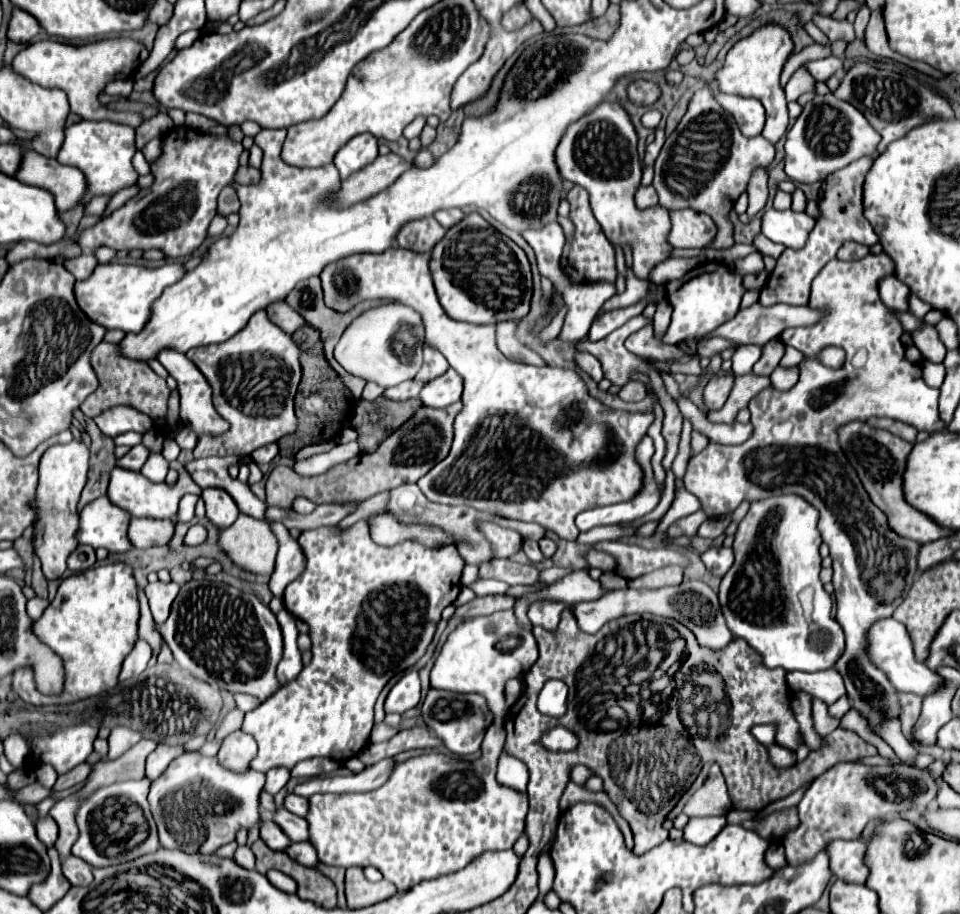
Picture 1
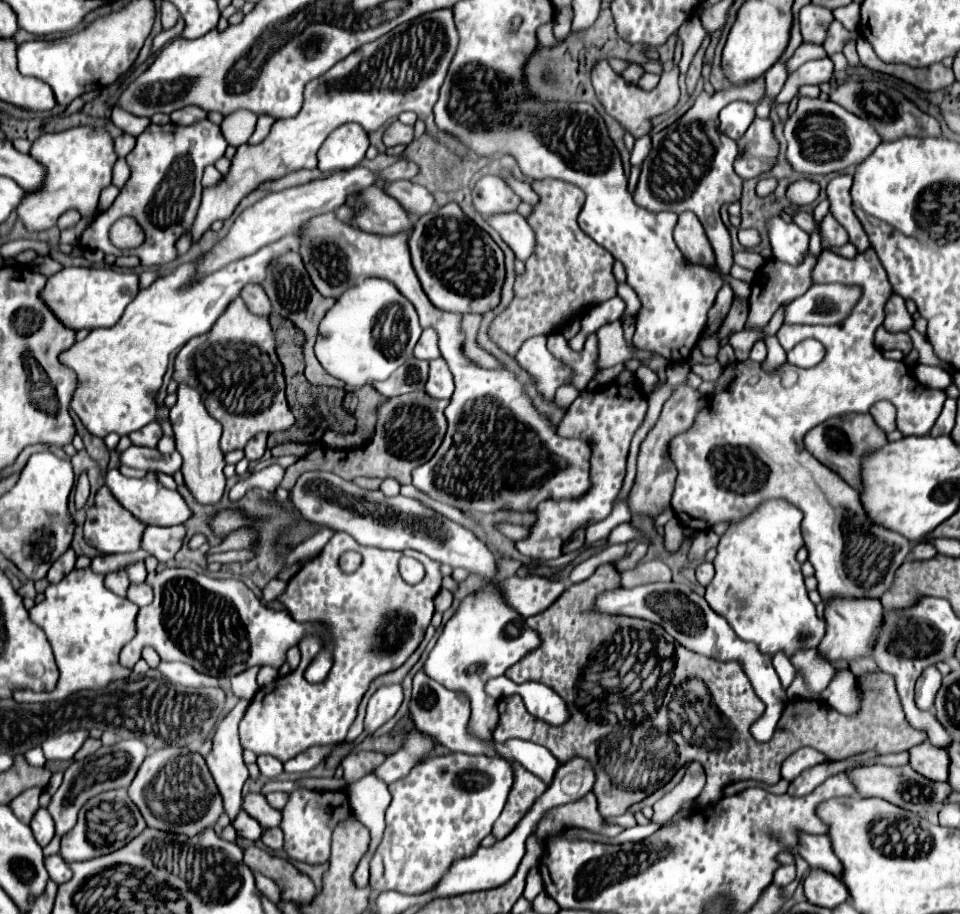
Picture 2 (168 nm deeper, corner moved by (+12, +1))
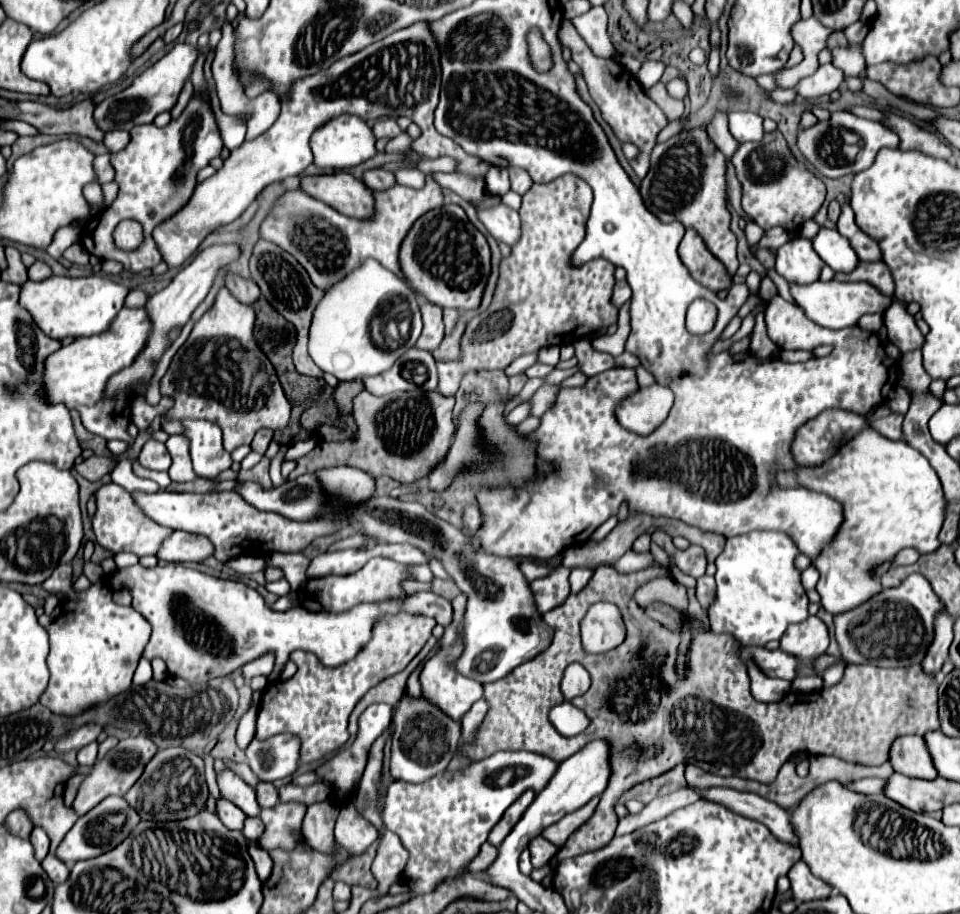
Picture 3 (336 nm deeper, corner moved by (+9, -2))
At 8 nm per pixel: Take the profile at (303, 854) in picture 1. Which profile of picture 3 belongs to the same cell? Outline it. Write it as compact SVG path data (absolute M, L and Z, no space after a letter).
M247 817L245 819L245 829L243 835L249 841L259 841L263 837L263 821L259 817Z

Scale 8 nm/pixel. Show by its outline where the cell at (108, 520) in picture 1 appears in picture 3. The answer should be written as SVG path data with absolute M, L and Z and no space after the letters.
M105 483L101 485L97 491L97 511L93 515L93 531L95 531L95 537L97 537L97 543L111 551L113 555L115 553L121 553L121 551L129 551L129 553L135 553L137 557L143 557L143 555L155 555L161 541L171 535L173 531L167 529L167 527L161 527L157 525L155 521L151 521L149 517L145 517L141 513L141 509L133 503L131 495L127 491L123 491L123 487L115 485L115 483Z

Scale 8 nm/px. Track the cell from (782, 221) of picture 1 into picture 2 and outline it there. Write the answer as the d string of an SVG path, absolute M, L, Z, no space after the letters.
M776 218L770 224L770 244L772 256L786 264L800 264L808 252L810 236L798 228L796 224L786 224L784 220Z

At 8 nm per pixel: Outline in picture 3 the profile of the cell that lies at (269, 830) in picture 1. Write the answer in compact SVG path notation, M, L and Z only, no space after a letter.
M219 799L219 801L217 801L217 813L219 813L221 823L223 823L227 829L243 831L243 823L245 823L245 817L247 817L247 815L243 815L243 811L241 811L239 807L235 807L231 801Z

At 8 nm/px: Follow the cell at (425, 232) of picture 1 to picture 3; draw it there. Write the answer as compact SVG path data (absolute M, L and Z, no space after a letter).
M349 173L305 177L301 181L301 189L347 217L363 221L371 219L375 213L373 191L361 179L355 179Z

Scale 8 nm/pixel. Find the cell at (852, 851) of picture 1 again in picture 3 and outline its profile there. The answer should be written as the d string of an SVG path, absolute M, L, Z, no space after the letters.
M713 787L713 789L707 789L703 793L697 789L697 793L703 799L723 803L741 815L747 815L751 819L761 821L763 825L769 827L769 831L773 831L773 835L779 841L799 847L799 839L795 835L795 827L791 823L791 815L787 809L775 807L775 803L771 803L771 801L767 801L755 793L735 791L735 789L727 789L727 787Z

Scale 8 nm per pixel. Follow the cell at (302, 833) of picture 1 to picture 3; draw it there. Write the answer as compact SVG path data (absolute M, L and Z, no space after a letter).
M223 771L217 777L217 783L219 783L223 799L233 801L237 807L243 809L247 817L259 817L261 807L255 799L255 789L249 787L241 777L237 777L233 771Z

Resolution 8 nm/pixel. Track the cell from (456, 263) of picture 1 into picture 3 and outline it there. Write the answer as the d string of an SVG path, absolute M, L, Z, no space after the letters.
M441 205L421 215L417 223L411 227L411 231L407 233L407 237L403 239L399 259L401 259L401 269L407 281L429 303L435 303L443 309L449 307L459 311L471 311L481 305L487 277L491 275L491 249L483 233L467 219L465 211L459 205Z

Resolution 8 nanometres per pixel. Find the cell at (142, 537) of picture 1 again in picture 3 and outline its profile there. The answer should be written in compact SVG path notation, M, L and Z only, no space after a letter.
M173 531L165 541L163 547L157 551L159 561L167 563L187 563L187 561L203 561L213 555L213 543L207 541L203 535Z

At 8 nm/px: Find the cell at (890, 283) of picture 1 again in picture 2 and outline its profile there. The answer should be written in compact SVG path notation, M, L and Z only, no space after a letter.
M896 294L890 296L890 300L886 302L886 320L884 320L884 328L888 328L888 332L908 332L912 328L914 320L908 314L904 300Z

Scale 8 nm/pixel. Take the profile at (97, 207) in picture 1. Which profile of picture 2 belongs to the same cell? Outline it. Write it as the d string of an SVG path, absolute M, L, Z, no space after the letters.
M68 210L68 212L64 212L62 216L60 216L60 220L58 220L58 228L60 230L66 230L66 228L72 228L72 226L76 226L78 224L78 220L80 220L80 214L76 212L76 210Z

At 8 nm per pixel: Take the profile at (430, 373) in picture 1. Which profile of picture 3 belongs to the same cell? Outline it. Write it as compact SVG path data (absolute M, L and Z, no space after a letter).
M423 301L421 303L421 313L423 313L423 333L421 333L419 341L417 341L417 347L433 353L443 341L441 309L437 305L433 305L433 303Z

